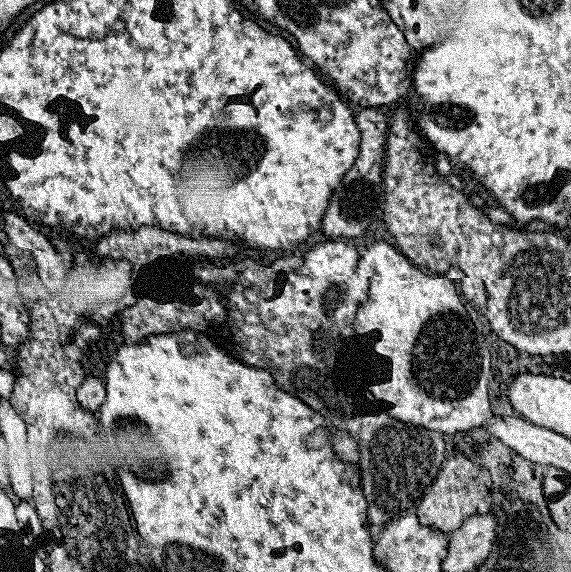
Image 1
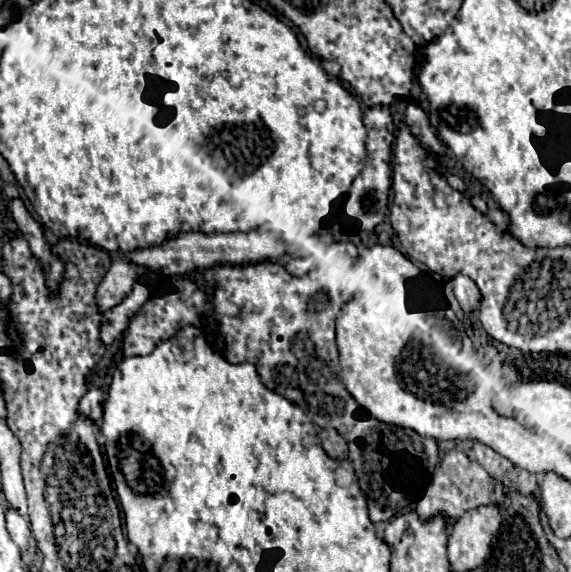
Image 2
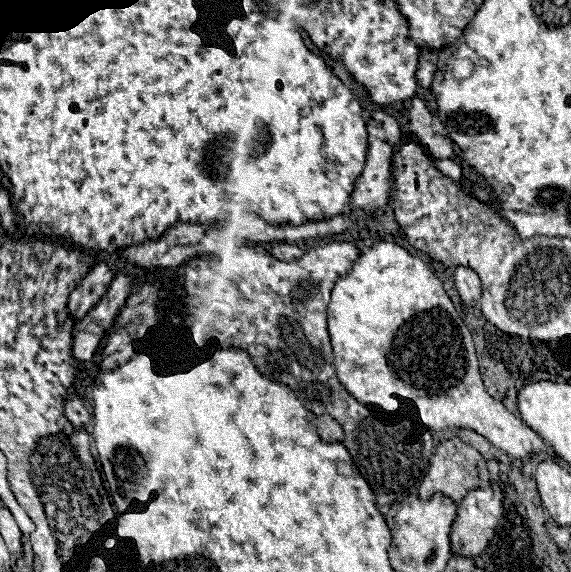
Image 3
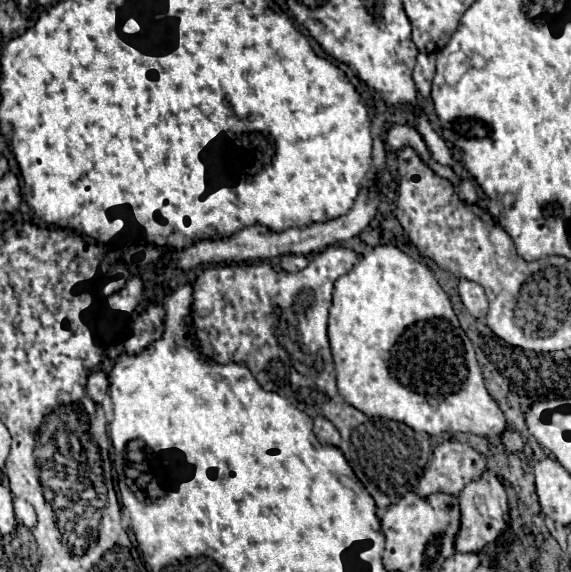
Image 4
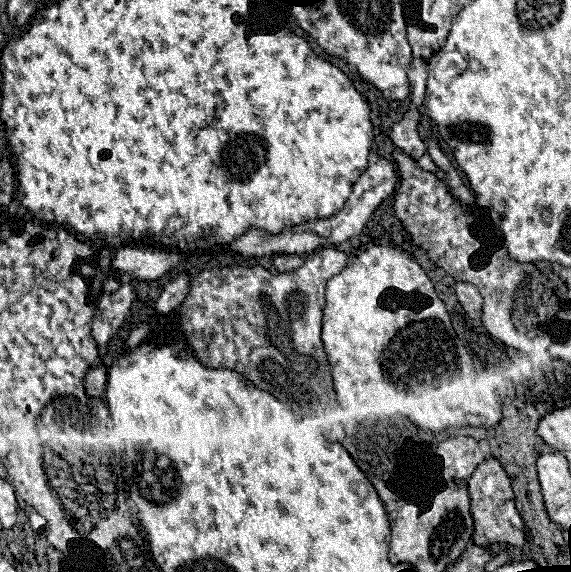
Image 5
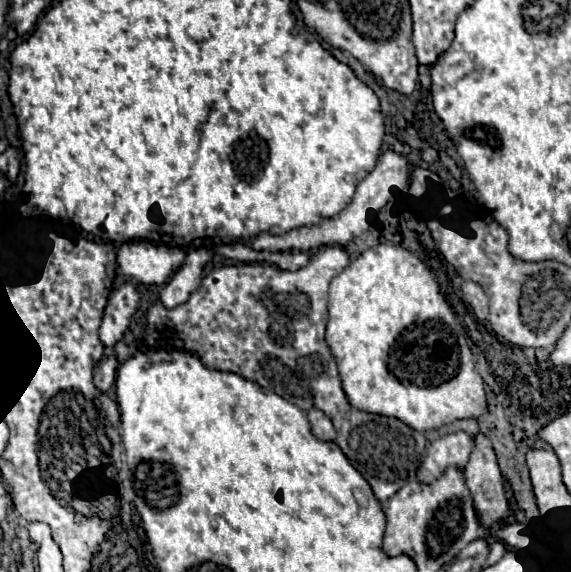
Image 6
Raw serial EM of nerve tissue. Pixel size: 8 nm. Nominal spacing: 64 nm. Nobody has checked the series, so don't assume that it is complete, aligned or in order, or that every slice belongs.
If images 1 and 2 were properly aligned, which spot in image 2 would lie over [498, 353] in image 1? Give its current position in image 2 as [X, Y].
[488, 354]

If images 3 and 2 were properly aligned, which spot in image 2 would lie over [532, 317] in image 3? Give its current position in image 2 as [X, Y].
[532, 328]

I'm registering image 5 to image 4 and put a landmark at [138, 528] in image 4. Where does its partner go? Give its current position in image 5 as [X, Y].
[144, 527]

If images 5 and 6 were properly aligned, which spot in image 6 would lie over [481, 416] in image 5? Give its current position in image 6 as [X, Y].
[476, 417]

